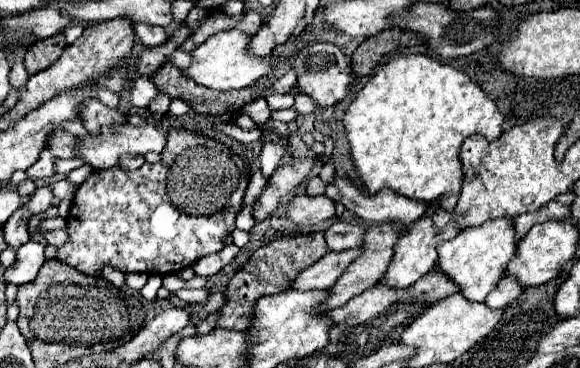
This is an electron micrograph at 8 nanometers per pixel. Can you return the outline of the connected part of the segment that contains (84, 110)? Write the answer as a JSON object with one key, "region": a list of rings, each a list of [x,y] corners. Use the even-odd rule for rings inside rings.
{"region":[[[86,99],[84,103],[80,103],[78,117],[88,133],[98,133],[102,125],[116,125],[126,121],[126,115],[120,115],[116,109],[106,107],[98,99]]]}

